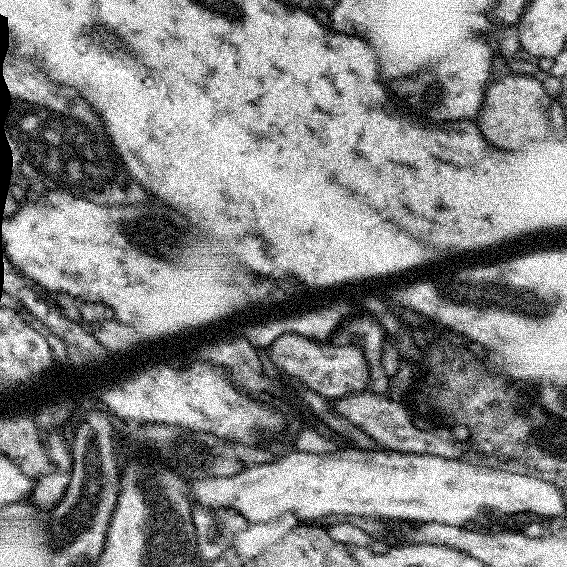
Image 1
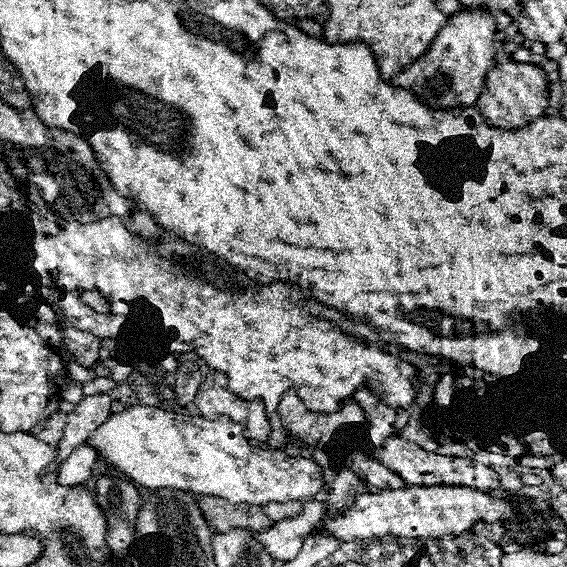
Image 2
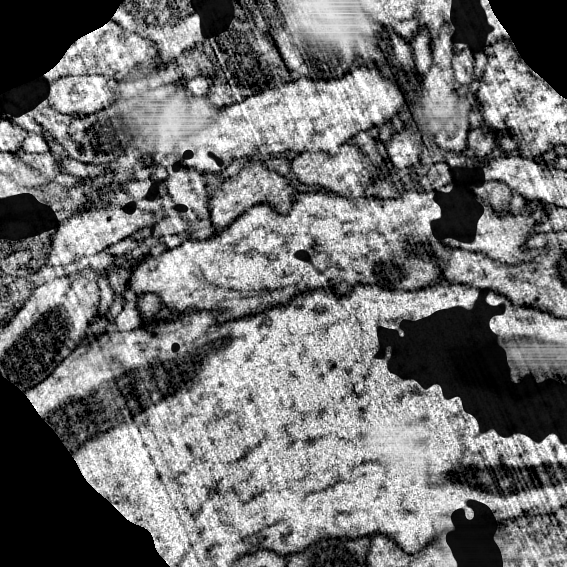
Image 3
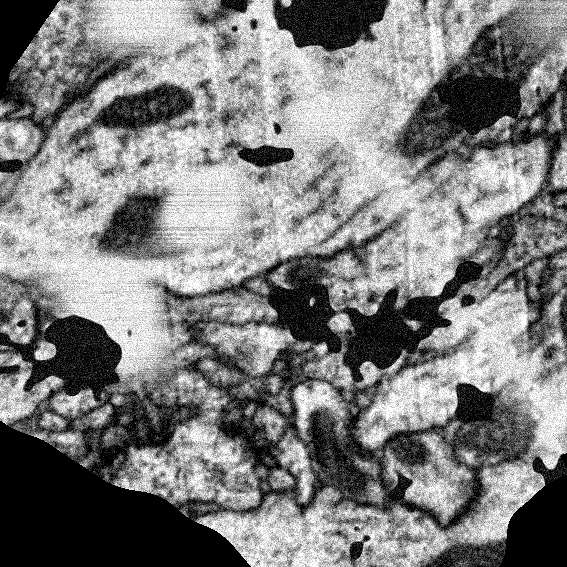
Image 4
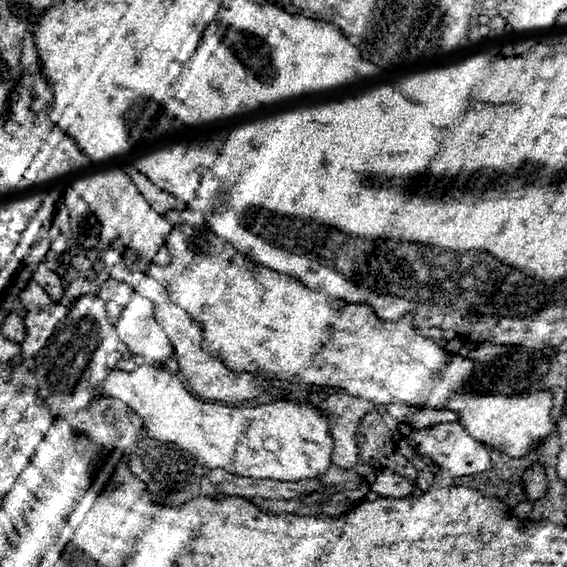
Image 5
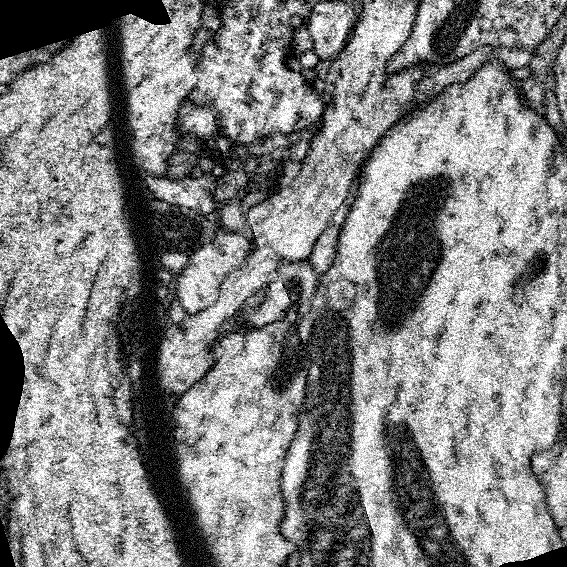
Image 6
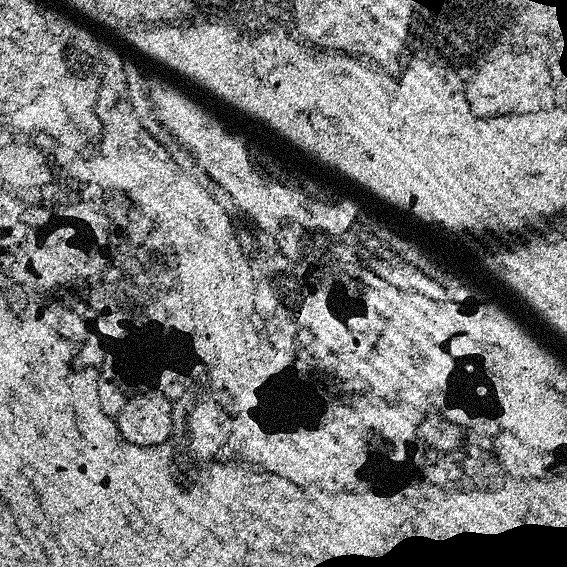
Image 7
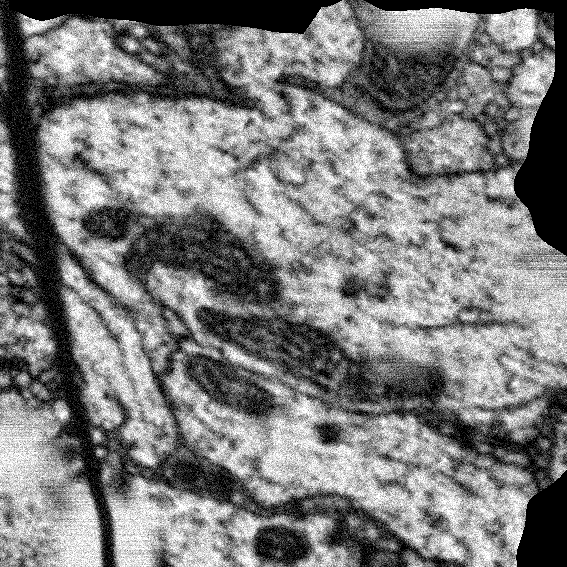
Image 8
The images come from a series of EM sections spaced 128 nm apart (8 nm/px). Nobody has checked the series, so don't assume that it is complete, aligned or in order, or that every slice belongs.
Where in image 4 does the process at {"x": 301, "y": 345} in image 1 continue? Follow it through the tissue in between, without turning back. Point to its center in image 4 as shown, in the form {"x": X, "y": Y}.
{"x": 444, "y": 332}

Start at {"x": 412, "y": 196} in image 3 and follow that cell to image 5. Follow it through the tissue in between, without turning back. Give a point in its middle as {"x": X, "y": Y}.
{"x": 257, "y": 321}

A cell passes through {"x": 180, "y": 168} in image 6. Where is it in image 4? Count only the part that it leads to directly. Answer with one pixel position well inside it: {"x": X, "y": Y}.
{"x": 280, "y": 478}

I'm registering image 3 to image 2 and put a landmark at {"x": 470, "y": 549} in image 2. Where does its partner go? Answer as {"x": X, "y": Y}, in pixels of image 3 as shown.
{"x": 47, "y": 179}

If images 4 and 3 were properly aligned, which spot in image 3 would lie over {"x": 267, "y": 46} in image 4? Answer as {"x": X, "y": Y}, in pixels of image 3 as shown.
{"x": 343, "y": 499}

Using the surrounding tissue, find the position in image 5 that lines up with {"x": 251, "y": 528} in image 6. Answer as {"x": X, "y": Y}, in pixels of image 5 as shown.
{"x": 388, "y": 339}

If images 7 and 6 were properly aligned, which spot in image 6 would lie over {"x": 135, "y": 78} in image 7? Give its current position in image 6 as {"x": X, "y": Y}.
{"x": 441, "y": 107}

